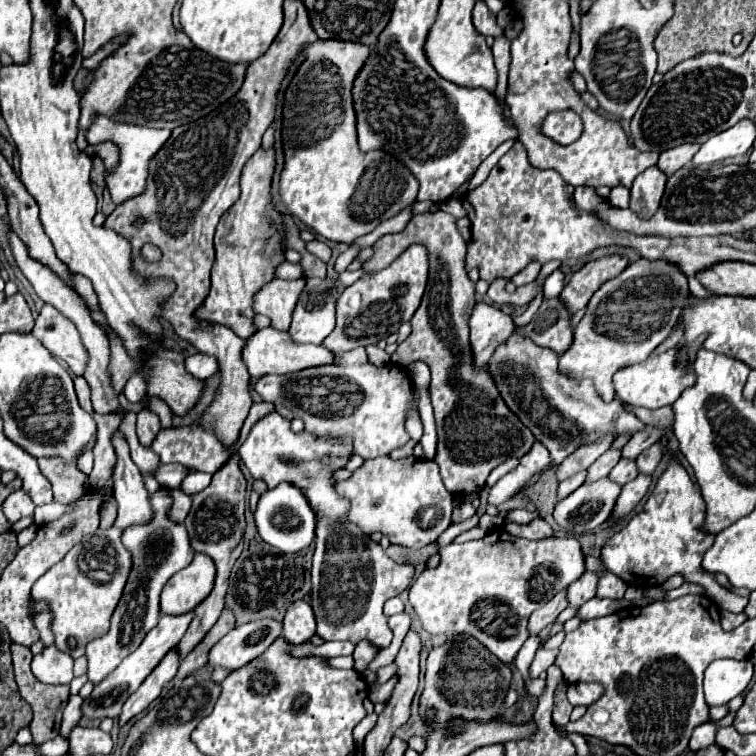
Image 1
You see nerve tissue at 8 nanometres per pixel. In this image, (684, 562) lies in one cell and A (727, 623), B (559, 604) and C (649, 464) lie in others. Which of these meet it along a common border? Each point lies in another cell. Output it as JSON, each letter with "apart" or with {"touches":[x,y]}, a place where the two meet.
{"A":{"touches":[731,611]},"B":"apart","C":{"touches":[660,446]}}

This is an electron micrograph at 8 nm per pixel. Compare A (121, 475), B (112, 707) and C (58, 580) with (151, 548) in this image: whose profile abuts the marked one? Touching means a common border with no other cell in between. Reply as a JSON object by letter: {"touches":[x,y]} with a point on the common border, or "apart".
{"A":{"touches":[149,518]},"B":{"touches":[131,652]},"C":{"touches":[116,603]}}

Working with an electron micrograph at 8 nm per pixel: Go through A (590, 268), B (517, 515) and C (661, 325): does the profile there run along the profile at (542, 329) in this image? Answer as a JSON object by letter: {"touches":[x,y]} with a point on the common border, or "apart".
{"A":{"touches":[564,306]},"B":"apart","C":{"touches":[570,343]}}

